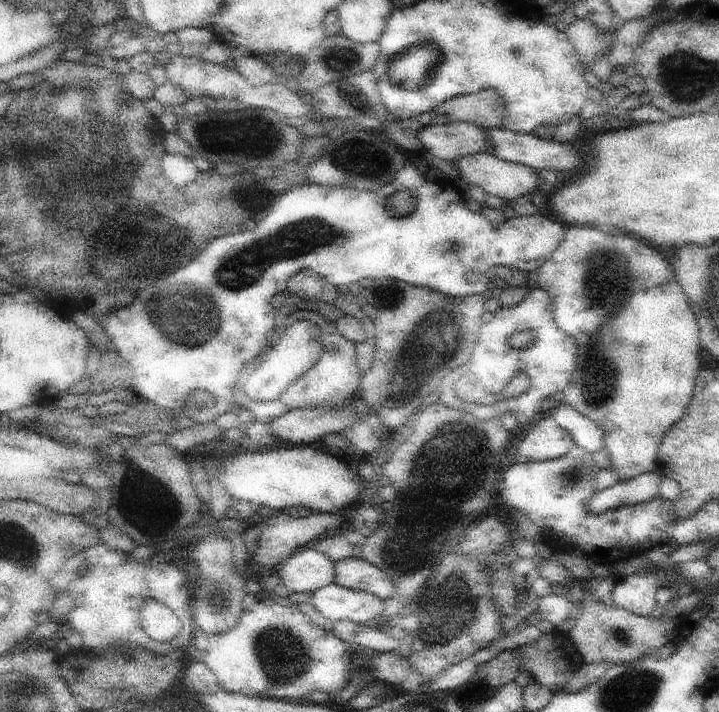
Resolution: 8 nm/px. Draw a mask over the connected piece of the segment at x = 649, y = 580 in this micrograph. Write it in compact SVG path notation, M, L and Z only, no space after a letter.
M650 569L641 574L620 576L615 580L612 603L638 616L650 617L656 608L656 592L665 586L656 573L657 570Z

